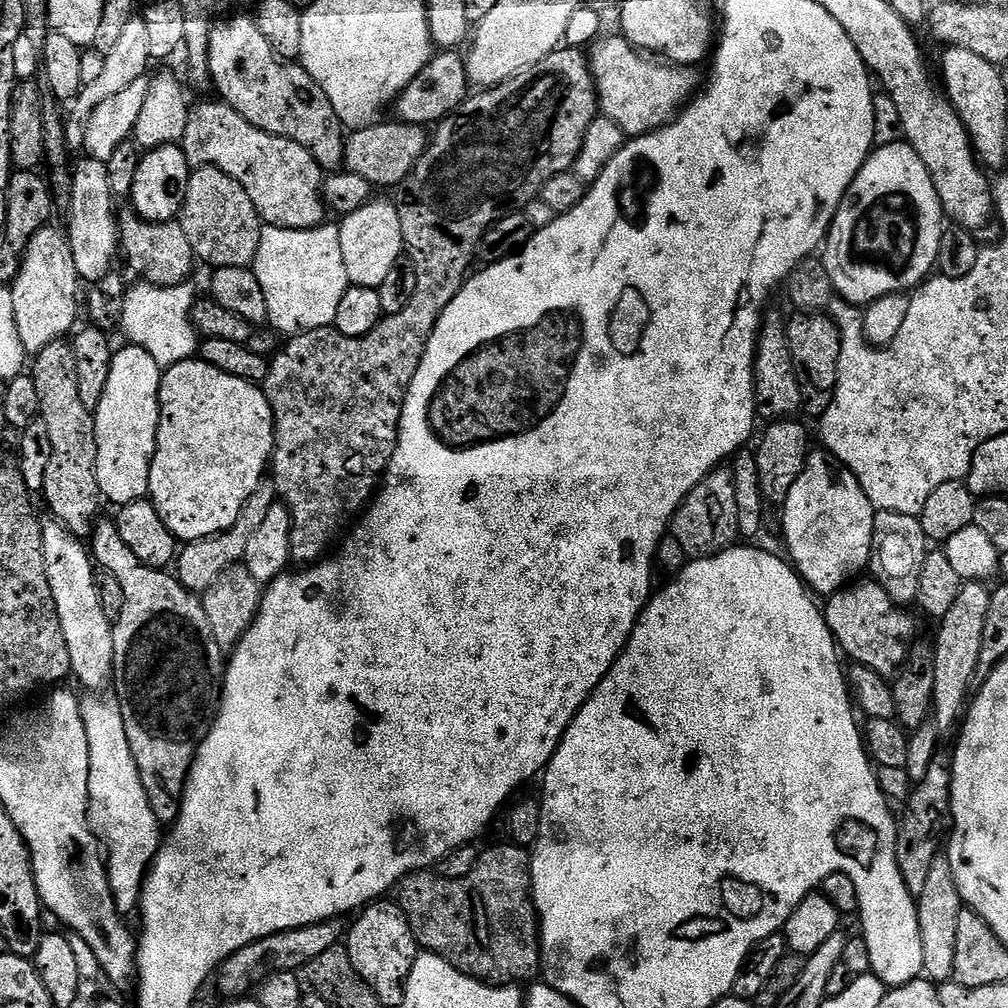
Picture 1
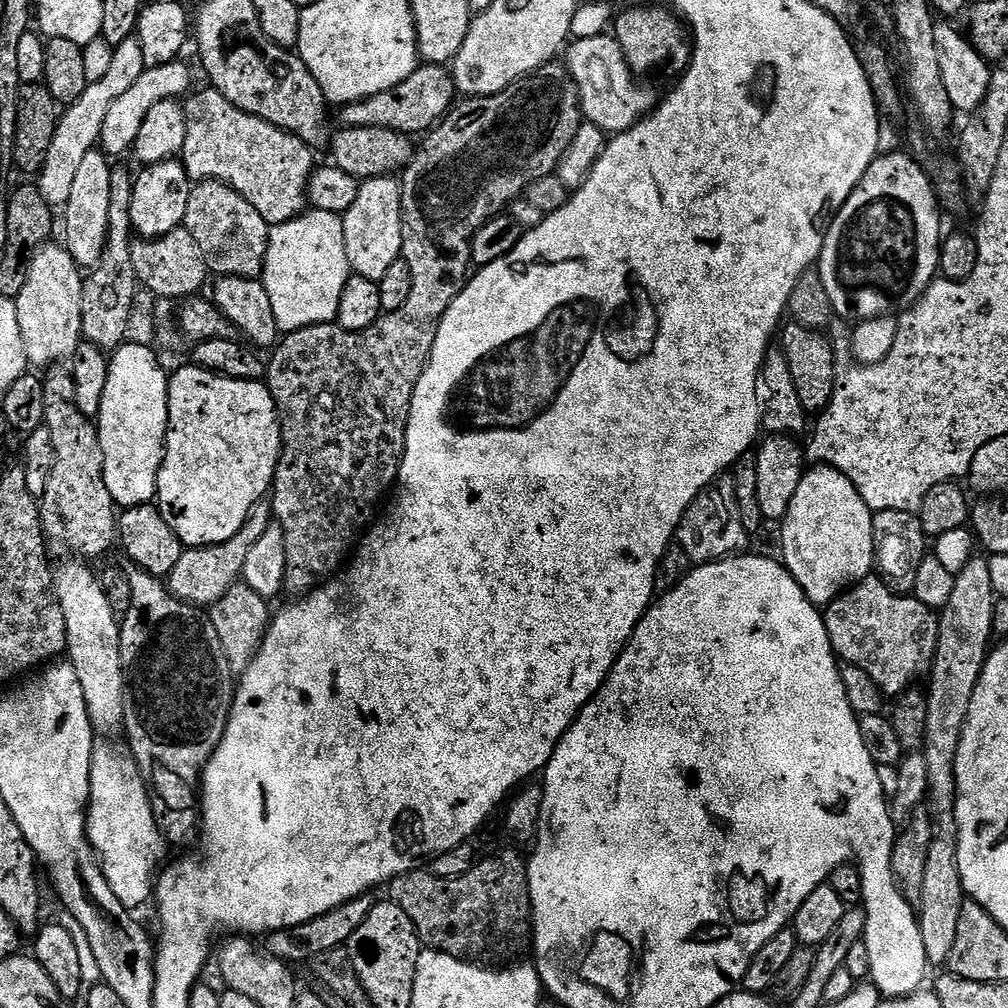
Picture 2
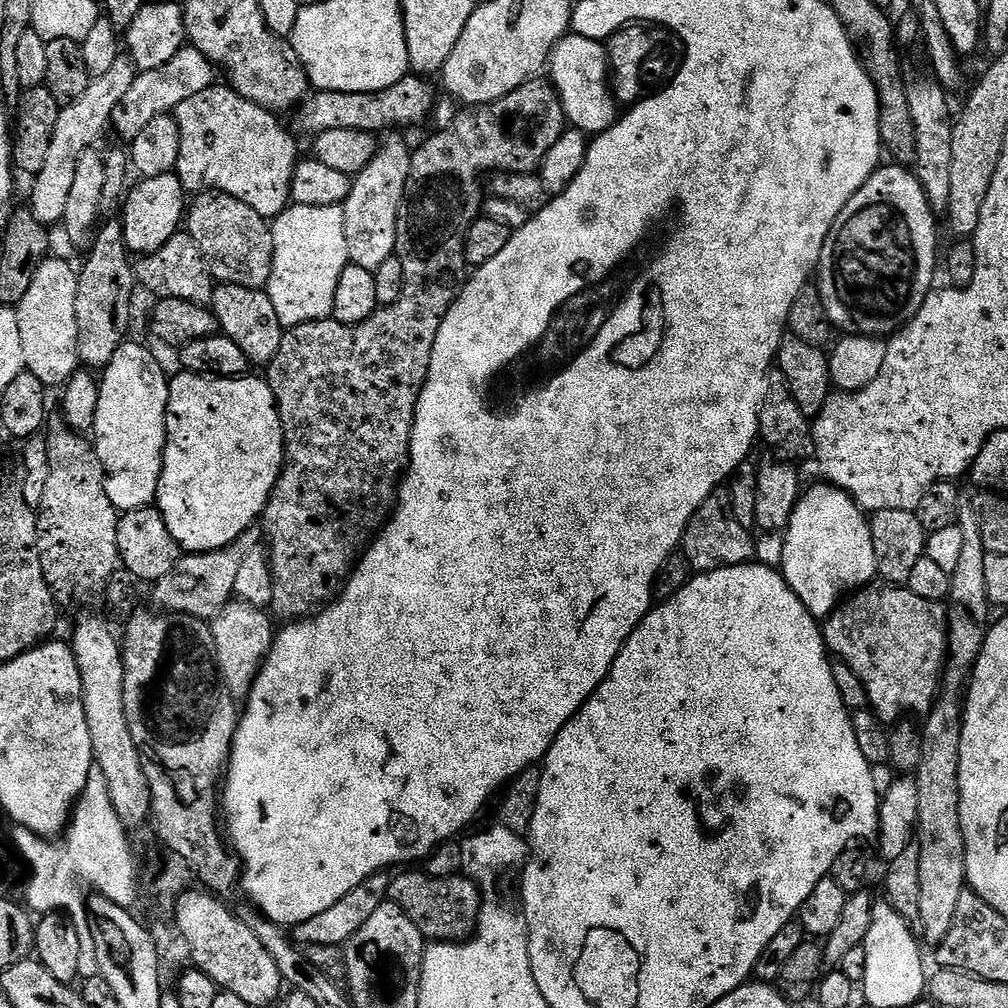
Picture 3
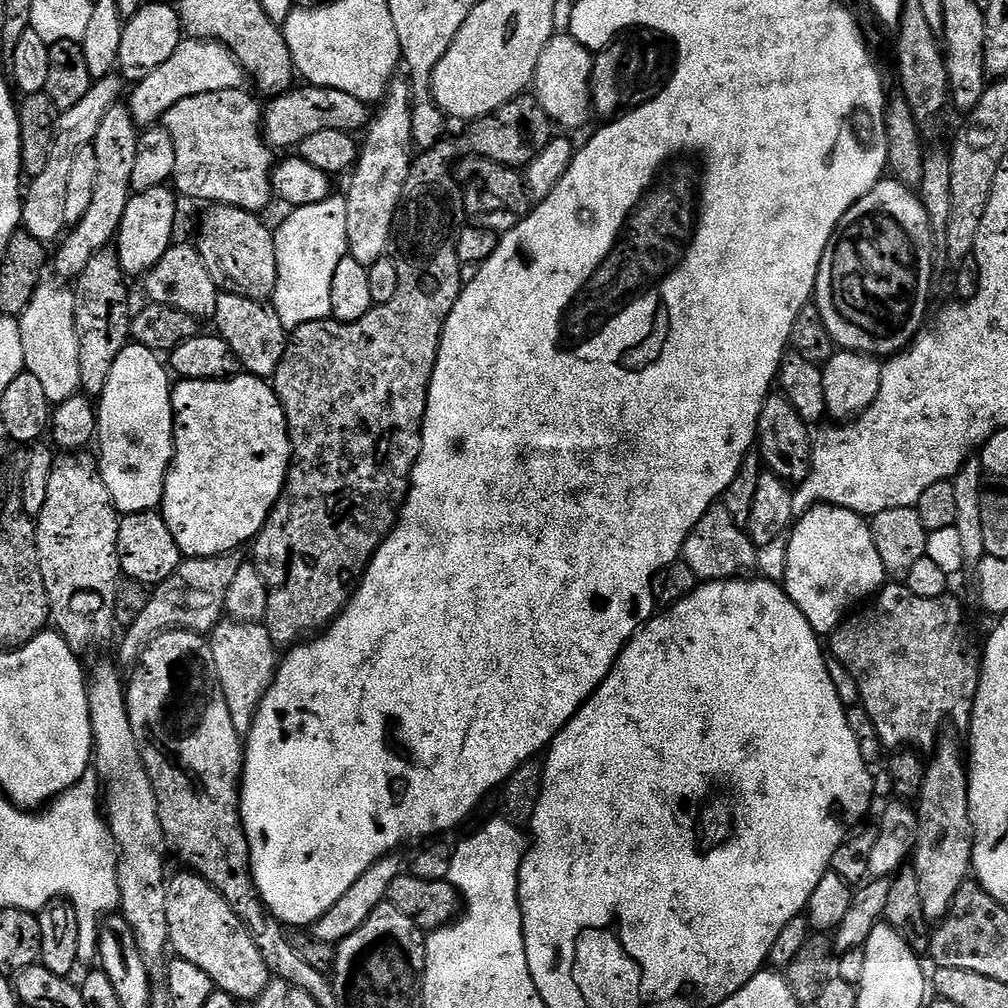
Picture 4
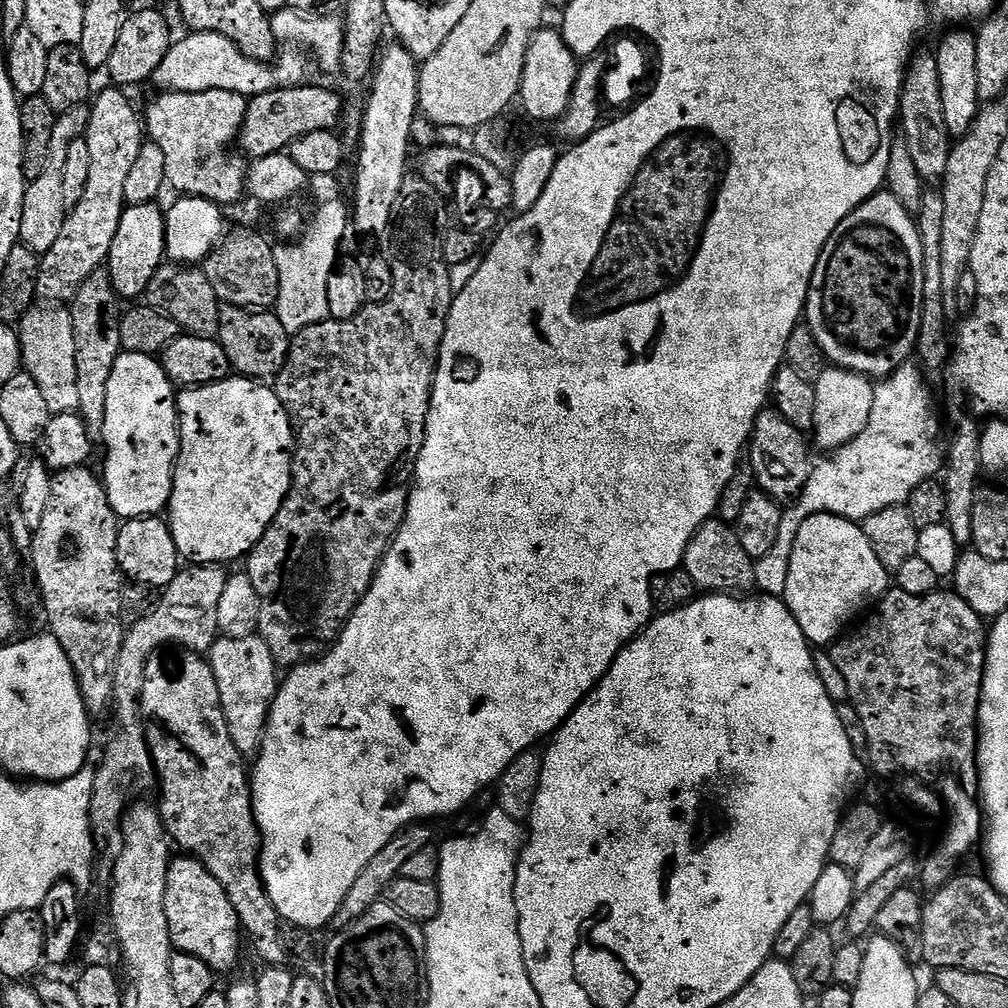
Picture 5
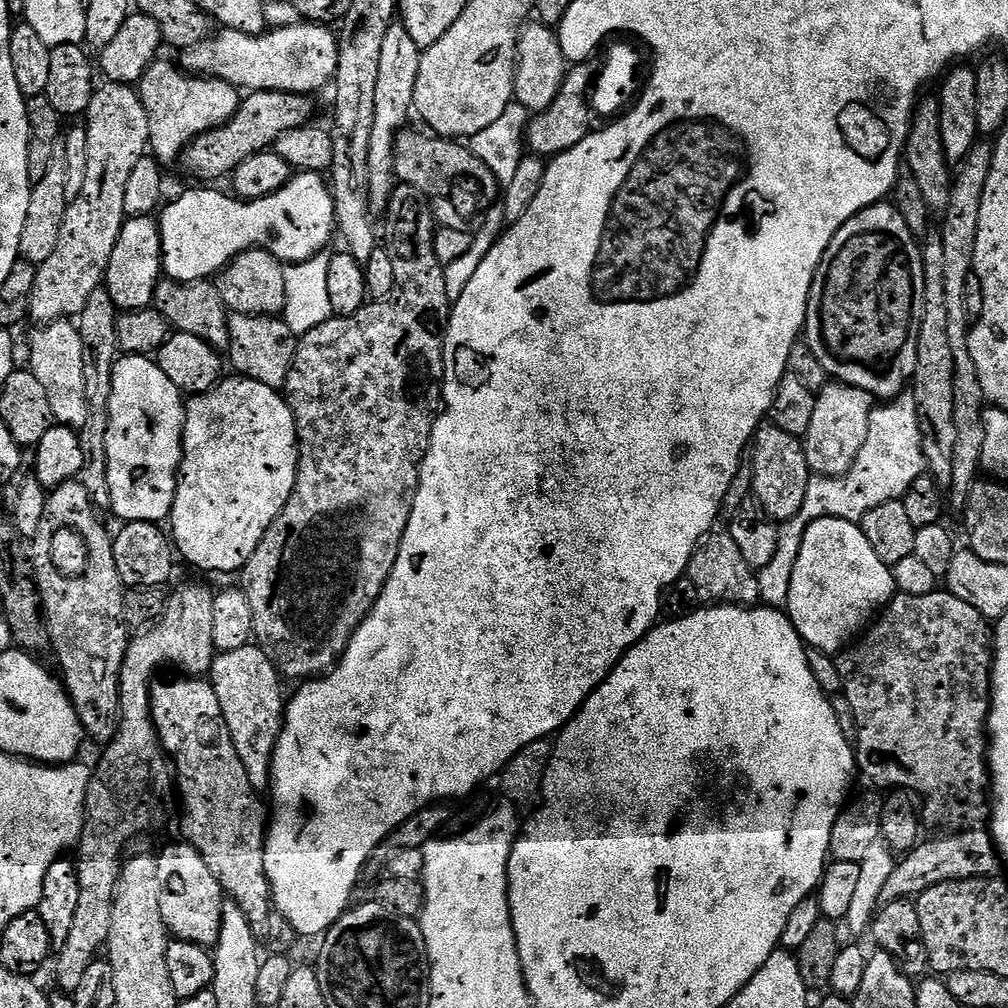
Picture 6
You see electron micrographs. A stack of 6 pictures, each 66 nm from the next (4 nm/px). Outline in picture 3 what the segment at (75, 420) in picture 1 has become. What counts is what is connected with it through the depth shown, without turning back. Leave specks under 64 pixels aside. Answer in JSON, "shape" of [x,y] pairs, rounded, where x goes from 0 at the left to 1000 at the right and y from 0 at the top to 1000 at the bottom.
{"shape":[[[57,415],[56,418],[51,418],[53,429],[47,430],[46,436],[48,438],[48,453],[52,459],[50,466],[50,474],[46,474],[46,486],[42,489],[42,498],[38,505],[36,514],[36,525],[38,526],[38,546],[42,554],[42,565],[46,569],[46,577],[52,582],[52,586],[56,589],[57,600],[63,601],[70,595],[76,595],[77,598],[83,599],[86,595],[91,595],[95,591],[95,587],[102,588],[107,582],[107,574],[113,570],[117,565],[119,560],[119,551],[117,550],[117,518],[119,512],[117,506],[109,498],[109,490],[105,490],[105,482],[103,481],[103,463],[97,454],[92,438],[84,435],[78,429],[72,429],[70,425],[66,424],[63,416]]]}

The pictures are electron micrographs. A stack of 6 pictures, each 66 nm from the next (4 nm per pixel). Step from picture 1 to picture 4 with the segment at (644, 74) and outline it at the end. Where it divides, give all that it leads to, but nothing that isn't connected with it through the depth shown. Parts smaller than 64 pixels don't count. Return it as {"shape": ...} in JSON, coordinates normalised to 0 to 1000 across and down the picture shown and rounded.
{"shape":[[[566,34],[549,35],[534,58],[530,97],[544,114],[549,124],[560,127],[575,127],[583,118],[588,118],[587,109],[587,61],[588,53],[577,46]]]}

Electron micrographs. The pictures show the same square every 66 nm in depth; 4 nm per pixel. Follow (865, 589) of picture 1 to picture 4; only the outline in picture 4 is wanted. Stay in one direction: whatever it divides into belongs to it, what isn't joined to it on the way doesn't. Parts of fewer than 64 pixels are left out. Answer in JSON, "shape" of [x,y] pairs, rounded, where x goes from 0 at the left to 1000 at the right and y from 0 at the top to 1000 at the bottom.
{"shape":[[[893,577],[878,578],[864,598],[857,602],[852,604],[853,611],[842,610],[825,628],[824,654],[835,657],[835,661],[843,665],[847,677],[851,677],[852,701],[863,708],[867,724],[871,724],[871,732],[877,737],[878,743],[897,744],[902,740],[909,744],[924,743],[934,729],[933,721],[943,710],[952,718],[961,717],[964,696],[968,693],[972,680],[974,655],[970,643],[964,640],[960,632],[960,623],[956,620],[956,603],[944,589],[931,593],[911,593],[911,589]]]}

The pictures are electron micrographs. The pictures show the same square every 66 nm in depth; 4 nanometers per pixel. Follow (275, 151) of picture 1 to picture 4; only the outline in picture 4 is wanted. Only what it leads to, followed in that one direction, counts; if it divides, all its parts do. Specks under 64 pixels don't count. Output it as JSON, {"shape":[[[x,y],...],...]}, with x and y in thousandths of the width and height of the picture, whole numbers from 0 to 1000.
{"shape":[[[225,87],[208,93],[196,93],[192,97],[181,97],[181,101],[165,109],[161,125],[173,141],[173,173],[170,182],[180,195],[206,198],[207,203],[227,202],[255,212],[261,211],[266,201],[271,201],[272,151],[266,146],[260,130],[260,103],[247,91],[242,87]]]}

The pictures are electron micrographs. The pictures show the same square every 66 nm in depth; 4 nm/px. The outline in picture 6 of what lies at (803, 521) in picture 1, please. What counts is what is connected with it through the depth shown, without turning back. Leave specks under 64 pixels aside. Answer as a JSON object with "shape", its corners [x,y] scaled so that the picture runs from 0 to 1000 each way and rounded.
{"shape":[[[820,512],[802,520],[782,578],[780,600],[782,612],[802,643],[832,648],[888,590],[885,564],[867,550],[852,519]]]}

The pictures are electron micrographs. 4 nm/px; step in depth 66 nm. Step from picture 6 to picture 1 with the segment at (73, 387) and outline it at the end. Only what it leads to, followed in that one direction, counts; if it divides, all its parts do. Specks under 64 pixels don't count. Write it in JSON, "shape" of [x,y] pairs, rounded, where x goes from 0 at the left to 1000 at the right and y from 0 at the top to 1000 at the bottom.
{"shape":[[[55,224],[38,228],[38,232],[34,232],[24,247],[24,262],[20,265],[18,276],[10,283],[14,292],[14,316],[18,318],[18,335],[22,335],[25,350],[41,349],[55,337],[64,336],[76,324],[75,282],[77,275],[73,252],[67,243],[66,233],[61,227],[59,230]]]}

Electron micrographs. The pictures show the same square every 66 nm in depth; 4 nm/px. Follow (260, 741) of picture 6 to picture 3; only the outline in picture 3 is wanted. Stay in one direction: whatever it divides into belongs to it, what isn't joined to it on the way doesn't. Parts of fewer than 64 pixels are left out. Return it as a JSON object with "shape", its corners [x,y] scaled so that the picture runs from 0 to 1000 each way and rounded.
{"shape":[[[231,594],[208,616],[218,671],[235,696],[241,695],[248,688],[258,668],[258,662],[270,643],[272,622],[270,623],[269,614],[271,615],[271,612],[263,604],[253,603],[244,597]]]}

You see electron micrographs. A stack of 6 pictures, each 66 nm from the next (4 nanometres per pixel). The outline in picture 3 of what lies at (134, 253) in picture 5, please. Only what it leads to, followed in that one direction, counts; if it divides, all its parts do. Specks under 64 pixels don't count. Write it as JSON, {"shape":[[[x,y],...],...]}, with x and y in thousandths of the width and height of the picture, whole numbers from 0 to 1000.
{"shape":[[[166,171],[157,175],[144,175],[138,180],[140,183],[135,188],[128,189],[121,199],[121,211],[118,215],[120,224],[123,225],[123,235],[128,251],[136,255],[148,254],[169,236],[173,236],[180,229],[185,218],[185,191],[181,181],[174,171]]]}

